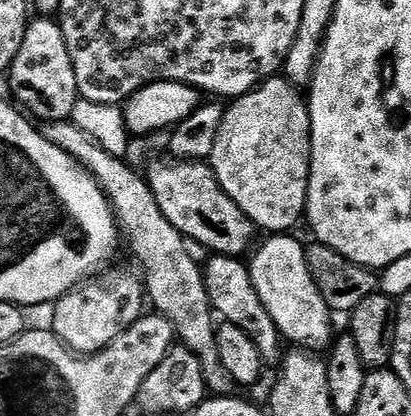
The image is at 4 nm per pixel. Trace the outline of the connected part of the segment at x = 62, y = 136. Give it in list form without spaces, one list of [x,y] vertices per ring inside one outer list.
[[[70,121],[49,124],[43,128],[42,134],[55,147],[60,147],[72,156],[96,180],[112,205],[112,214],[116,216],[117,224],[126,236],[126,243],[132,246],[133,257],[144,266],[142,286],[150,303],[156,306],[153,308],[172,322],[173,332],[179,342],[200,359],[207,386],[212,389],[222,386],[226,383],[226,376],[220,358],[216,355],[218,327],[212,324],[214,310],[203,288],[203,278],[199,268],[196,269],[195,261],[188,256],[189,244],[158,209],[147,180],[141,174],[135,175],[123,158],[104,152]]]

